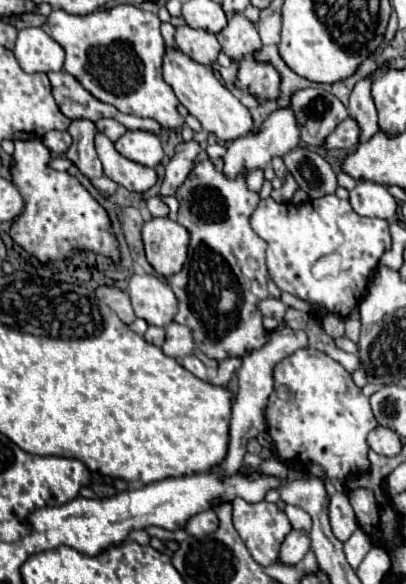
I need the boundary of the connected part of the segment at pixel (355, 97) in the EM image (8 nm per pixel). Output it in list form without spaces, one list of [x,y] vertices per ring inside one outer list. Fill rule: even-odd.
[[[384,68],[372,72],[372,74],[366,76],[366,78],[362,78],[362,80],[354,86],[354,90],[352,90],[352,94],[350,94],[348,112],[350,112],[350,116],[360,124],[360,128],[362,128],[360,142],[370,140],[370,138],[378,132],[378,112],[376,112],[374,98],[372,98],[372,94],[370,94],[370,90],[372,90],[374,78],[378,78],[382,72],[384,72]]]

